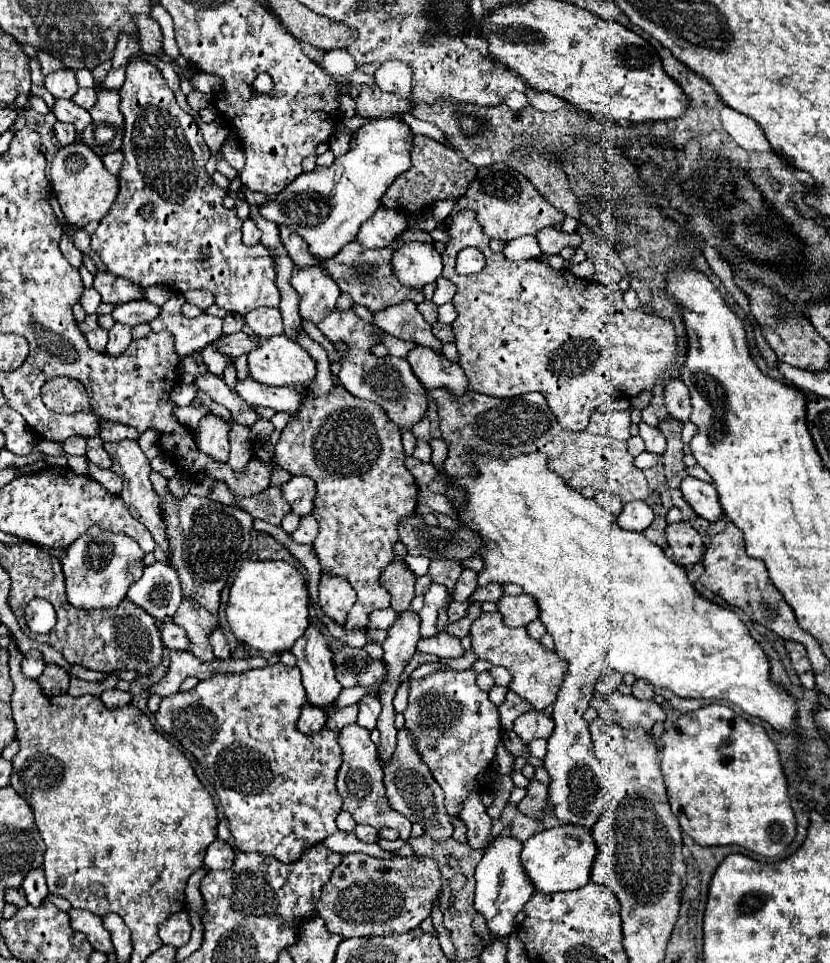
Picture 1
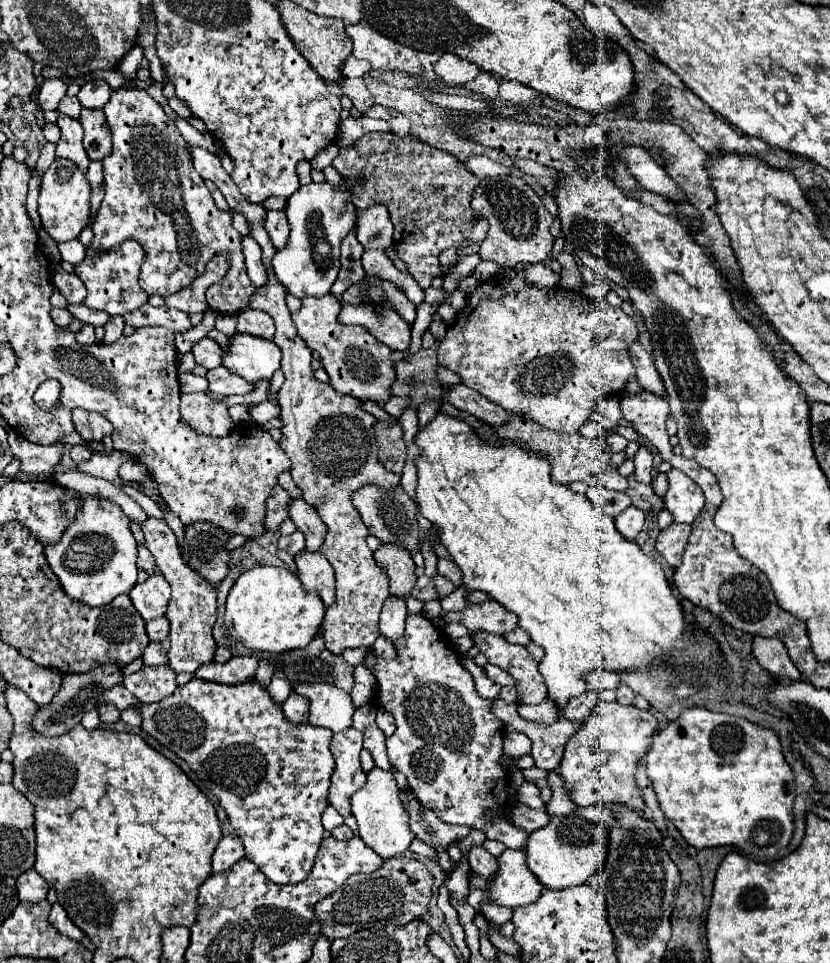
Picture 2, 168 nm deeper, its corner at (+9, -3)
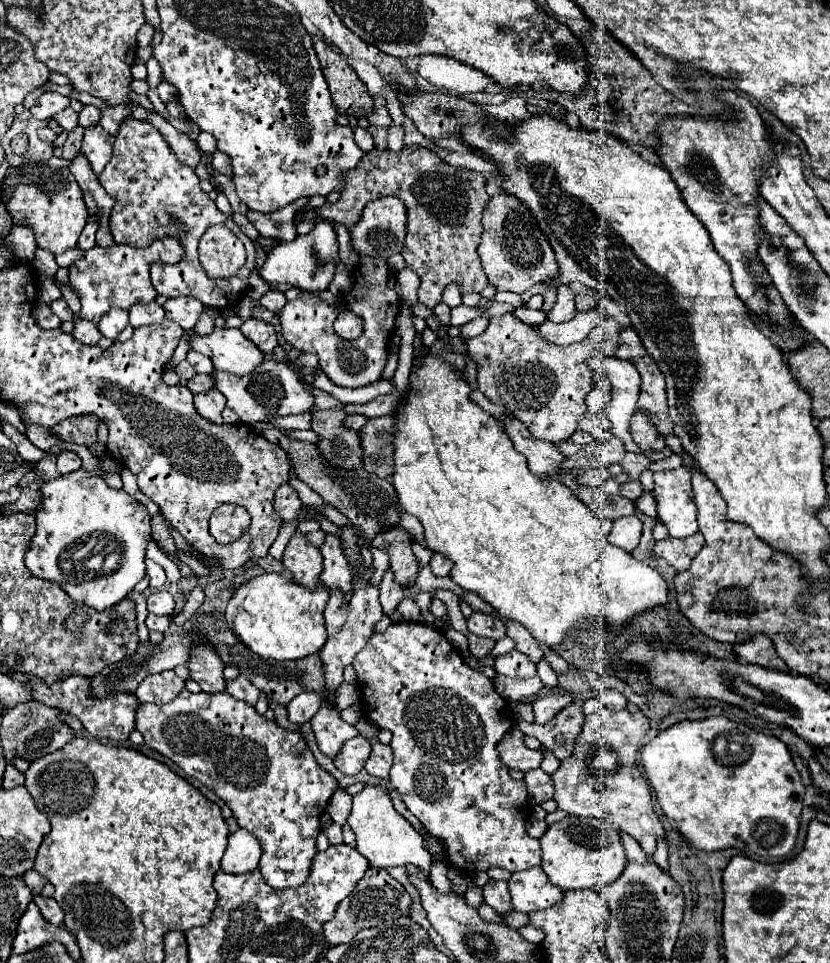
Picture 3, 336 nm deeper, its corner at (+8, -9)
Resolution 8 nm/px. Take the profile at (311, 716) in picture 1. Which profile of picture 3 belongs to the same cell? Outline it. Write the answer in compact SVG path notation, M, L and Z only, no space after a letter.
M301 693L287 705L287 715L289 721L295 725L303 725L313 719L313 715L319 711L323 699L315 693Z

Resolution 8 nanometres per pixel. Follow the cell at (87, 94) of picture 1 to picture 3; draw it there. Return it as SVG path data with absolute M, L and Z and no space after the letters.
M67 107L67 109L63 109L61 113L57 113L55 117L53 117L65 131L73 131L75 127L77 127L77 123L79 123L79 115L71 109L71 107Z

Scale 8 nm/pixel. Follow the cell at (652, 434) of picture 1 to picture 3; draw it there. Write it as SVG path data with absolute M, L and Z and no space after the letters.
M623 483L621 485L621 491L619 491L623 497L627 497L627 499L639 499L643 493L645 493L645 489L643 489L643 485L641 483Z

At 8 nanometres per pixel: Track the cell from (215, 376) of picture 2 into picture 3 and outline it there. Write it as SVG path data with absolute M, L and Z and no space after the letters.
M195 375L187 383L187 387L191 393L203 393L203 391L209 391L215 387L215 379L213 379L213 375Z

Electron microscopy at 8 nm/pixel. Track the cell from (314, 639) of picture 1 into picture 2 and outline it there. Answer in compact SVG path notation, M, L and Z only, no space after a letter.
M302 685L296 693L310 699L310 723L340 733L352 727L354 705L348 693L332 689L332 685Z

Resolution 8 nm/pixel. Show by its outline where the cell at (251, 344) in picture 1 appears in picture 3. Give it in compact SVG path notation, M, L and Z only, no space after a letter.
M189 351L189 353L187 353L187 361L193 365L195 373L205 373L205 375L211 375L211 373L215 371L215 367L213 367L211 359L209 359L209 357L205 357L205 355L201 355L201 353Z

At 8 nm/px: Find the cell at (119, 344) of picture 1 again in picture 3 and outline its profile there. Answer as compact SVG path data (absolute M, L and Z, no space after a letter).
M113 309L109 311L101 321L99 321L99 331L103 337L109 337L109 339L117 339L117 335L129 325L127 321L127 311L121 311L121 309Z

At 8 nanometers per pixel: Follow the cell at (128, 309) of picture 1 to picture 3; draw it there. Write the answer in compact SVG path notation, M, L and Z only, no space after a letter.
M59 297L55 303L51 303L51 311L53 311L61 321L71 321L71 323L75 323L75 321L79 319L79 317L75 317L73 311L67 307L67 303L65 303L63 297Z

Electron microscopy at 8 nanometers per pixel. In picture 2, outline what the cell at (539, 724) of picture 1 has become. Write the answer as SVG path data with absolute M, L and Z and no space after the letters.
M546 697L546 701L538 703L538 705L518 705L518 713L520 717L528 719L528 721L538 721L538 723L552 723L558 721L558 707L552 699Z

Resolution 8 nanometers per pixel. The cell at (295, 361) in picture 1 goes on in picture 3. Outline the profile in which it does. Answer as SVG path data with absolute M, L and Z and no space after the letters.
M215 329L205 337L195 335L191 349L207 355L215 369L237 377L249 375L249 371L265 361L265 355L257 351L257 345L251 343L239 329Z

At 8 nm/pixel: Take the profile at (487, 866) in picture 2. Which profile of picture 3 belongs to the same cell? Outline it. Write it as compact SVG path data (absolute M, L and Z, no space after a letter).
M489 879L487 885L483 887L483 899L485 903L489 903L499 915L505 915L507 911L511 911L511 899L509 899L509 891L507 891L507 881L497 881L497 879Z

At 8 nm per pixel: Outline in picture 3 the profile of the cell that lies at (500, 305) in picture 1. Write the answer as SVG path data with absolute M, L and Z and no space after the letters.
M505 313L499 319L489 319L487 329L467 339L465 347L477 365L477 385L483 395L523 421L535 439L561 443L571 439L581 417L587 413L585 397L595 383L587 359L595 357L597 351L603 351L605 357L613 357L619 347L621 329L620 323L608 318L603 325L589 331L581 343L555 345L541 339L533 325L521 323L513 313Z

